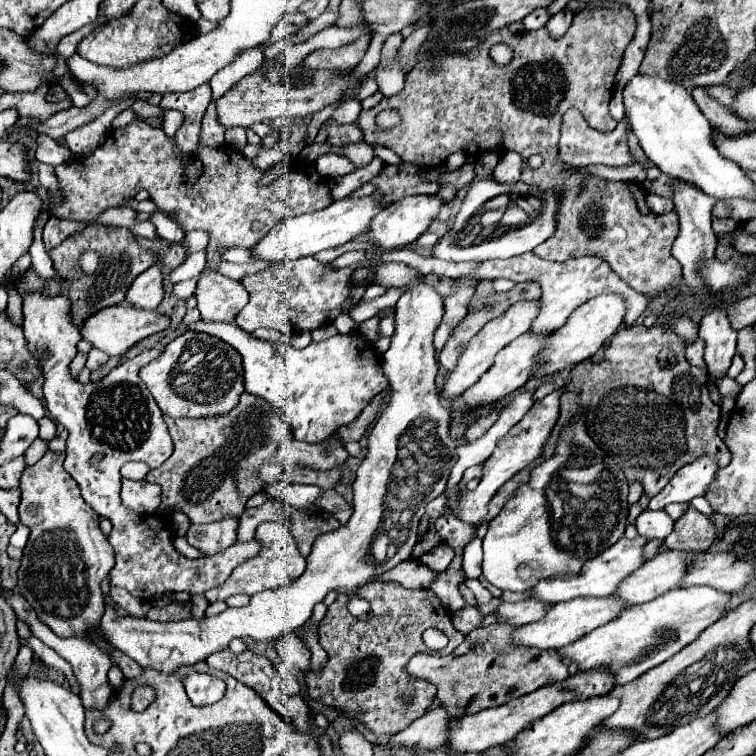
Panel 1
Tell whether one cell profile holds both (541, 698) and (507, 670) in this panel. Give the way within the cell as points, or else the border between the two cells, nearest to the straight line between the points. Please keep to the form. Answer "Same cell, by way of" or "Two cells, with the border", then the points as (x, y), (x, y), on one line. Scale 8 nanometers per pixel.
Two cells, with the border (491, 708), (505, 705), (510, 701), (518, 699), (518, 697), (529, 695), (532, 691), (541, 689), (546, 685), (563, 681), (569, 677), (569, 674)

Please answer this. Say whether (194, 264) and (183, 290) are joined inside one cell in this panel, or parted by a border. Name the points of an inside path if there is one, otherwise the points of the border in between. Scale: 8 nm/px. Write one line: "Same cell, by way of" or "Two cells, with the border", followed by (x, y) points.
Two cells, with the border (173, 286), (182, 281), (192, 279), (193, 277), (196, 277), (200, 274)

